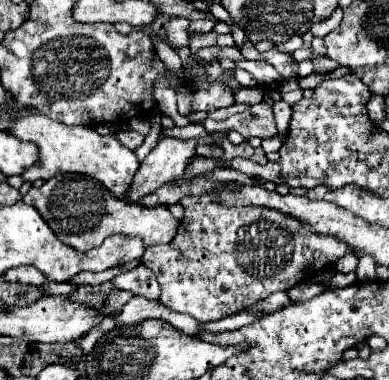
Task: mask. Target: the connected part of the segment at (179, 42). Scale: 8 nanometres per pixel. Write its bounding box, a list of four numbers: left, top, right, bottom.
[166,19,190,47]

